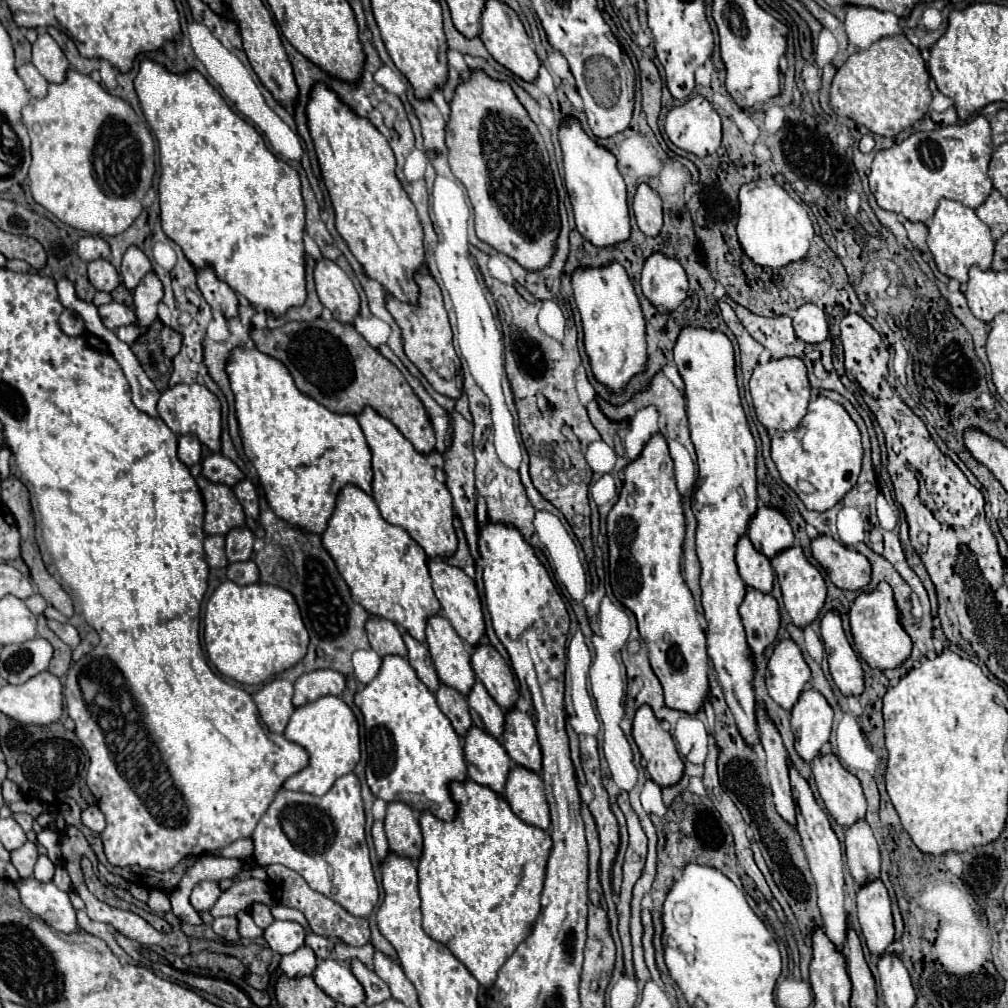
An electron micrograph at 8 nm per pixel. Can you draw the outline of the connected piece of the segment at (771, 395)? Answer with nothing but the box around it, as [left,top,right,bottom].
[750,357,810,431]

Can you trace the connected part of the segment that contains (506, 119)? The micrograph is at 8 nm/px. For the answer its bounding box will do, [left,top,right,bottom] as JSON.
[446,71,560,271]

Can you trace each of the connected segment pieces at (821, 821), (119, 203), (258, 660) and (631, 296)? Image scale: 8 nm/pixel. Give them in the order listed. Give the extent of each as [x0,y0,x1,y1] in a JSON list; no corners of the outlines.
[[790,767,848,951],[22,69,154,237],[204,581,308,685],[572,263,648,395]]

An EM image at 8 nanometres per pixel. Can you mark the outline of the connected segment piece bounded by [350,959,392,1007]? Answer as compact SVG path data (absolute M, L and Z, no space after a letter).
M350 961L350 971L354 973L354 977L360 981L360 985L364 987L364 995L366 995L366 1005L376 1005L382 1003L386 999L390 999L390 989L388 985L370 969L366 969L366 965L362 965L360 961Z

